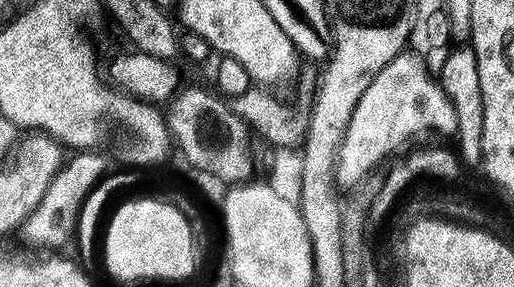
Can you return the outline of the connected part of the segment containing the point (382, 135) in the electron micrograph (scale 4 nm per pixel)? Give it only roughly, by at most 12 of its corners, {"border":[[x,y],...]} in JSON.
{"border":[[402,52],[357,102],[335,186],[357,188],[406,140],[458,131],[425,61]]}

